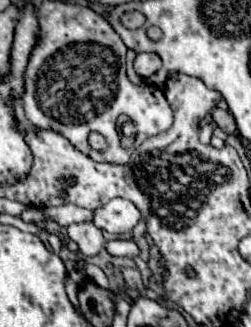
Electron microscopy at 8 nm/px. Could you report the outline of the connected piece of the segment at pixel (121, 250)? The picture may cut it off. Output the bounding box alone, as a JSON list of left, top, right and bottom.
[106,239,140,257]

